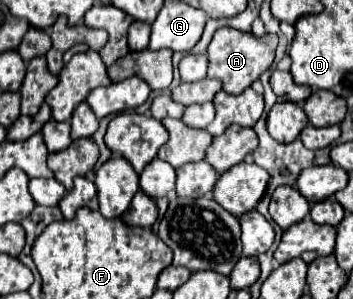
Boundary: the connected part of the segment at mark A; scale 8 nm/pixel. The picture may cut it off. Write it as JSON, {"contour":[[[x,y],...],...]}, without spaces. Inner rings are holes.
{"contour":[[[221,28],[215,32],[209,48],[207,48],[207,58],[209,58],[209,78],[217,78],[223,82],[223,90],[229,94],[241,94],[245,88],[253,84],[273,62],[275,58],[275,48],[277,48],[277,36],[275,34],[265,34],[263,38],[257,38],[247,32],[237,32],[233,28]]]}

